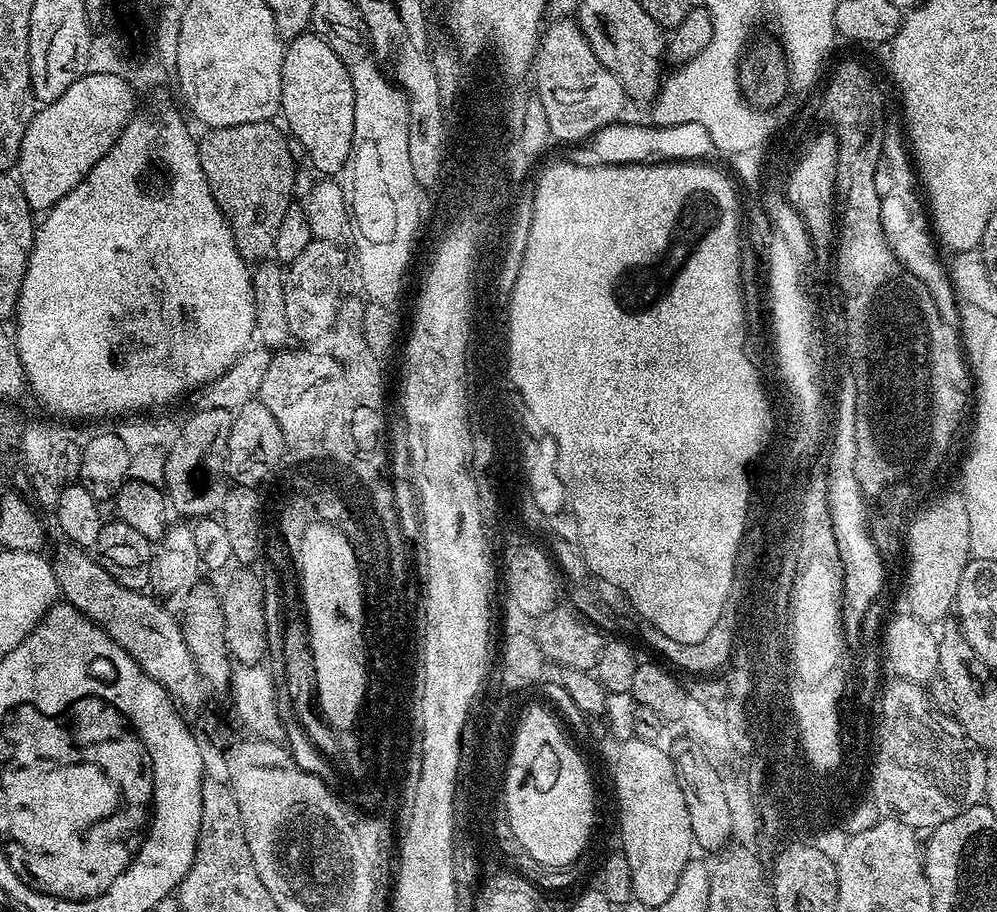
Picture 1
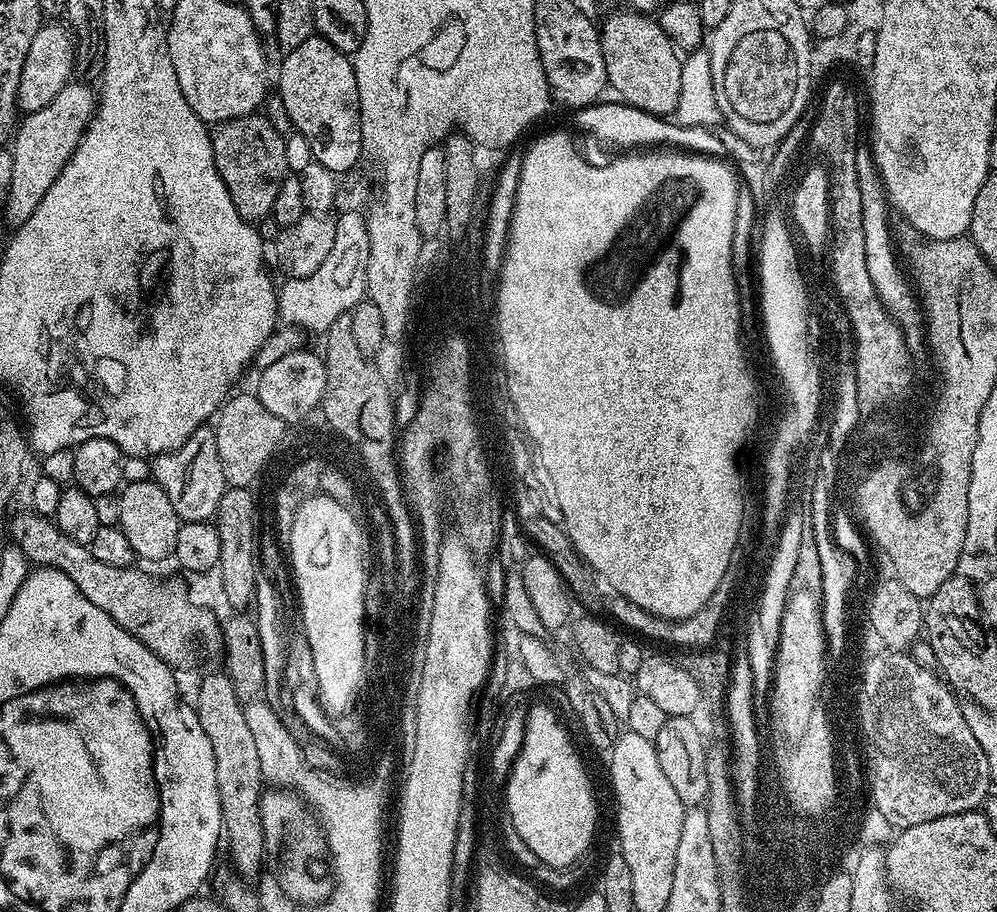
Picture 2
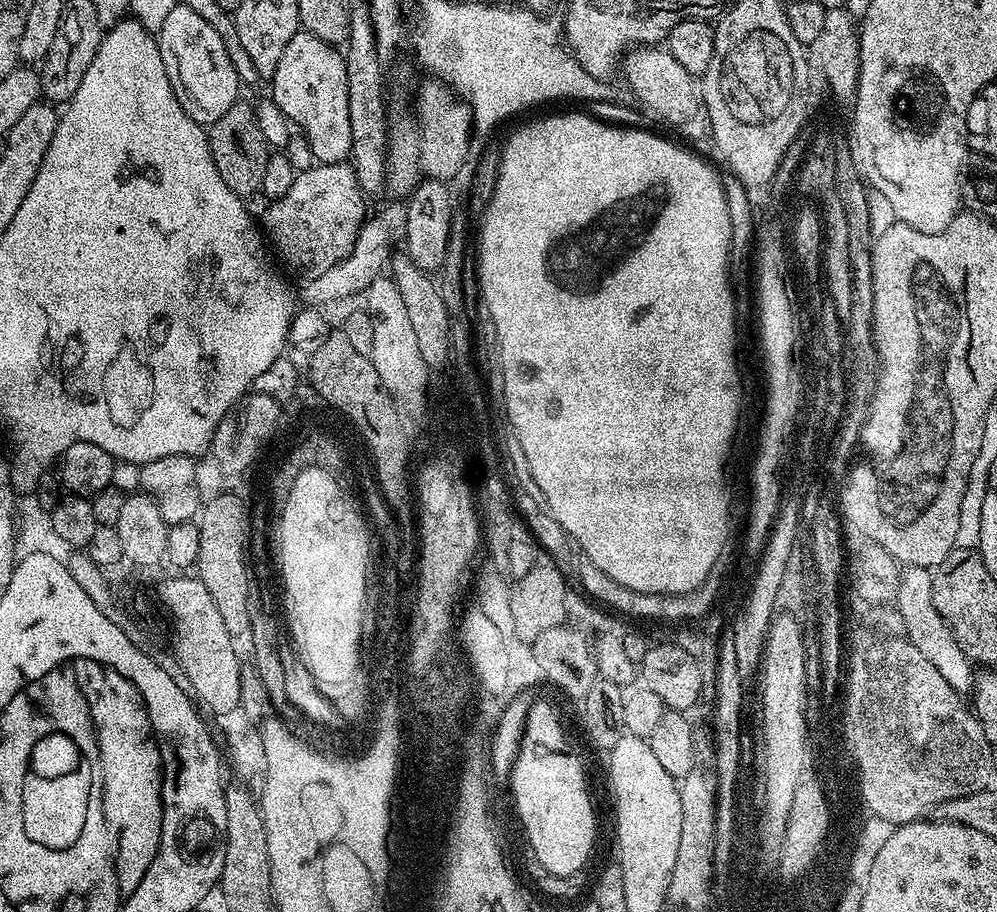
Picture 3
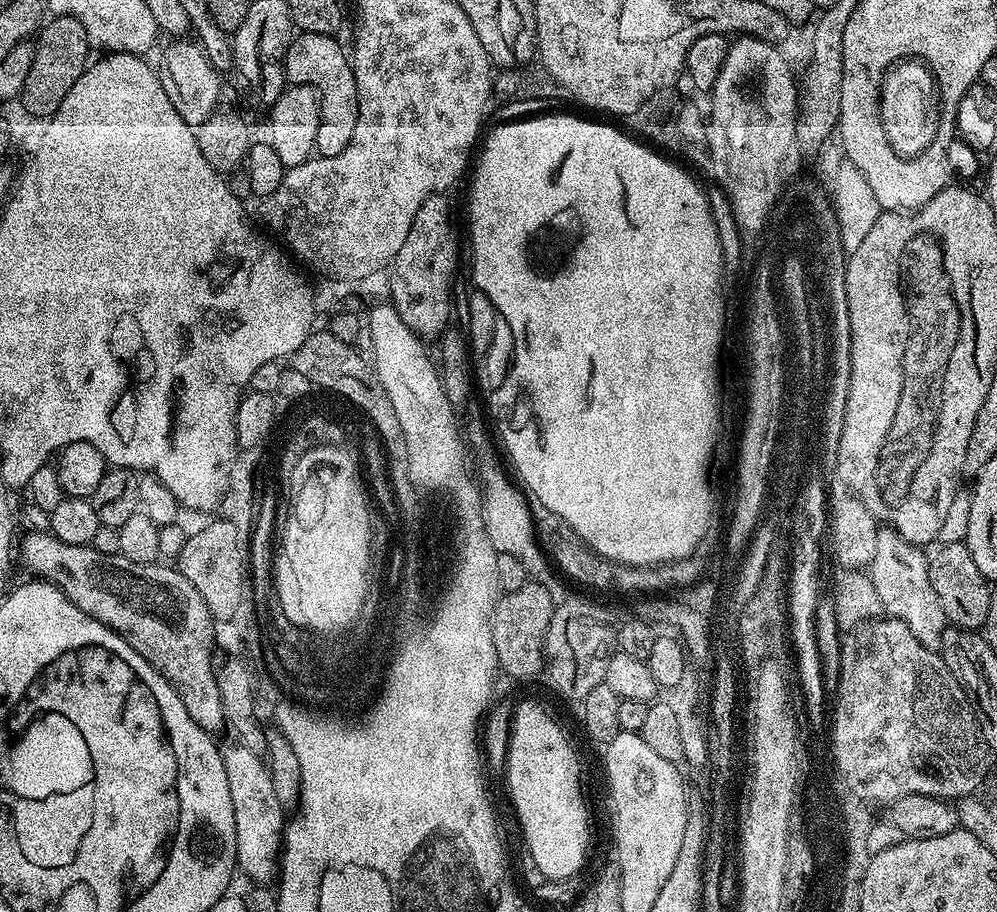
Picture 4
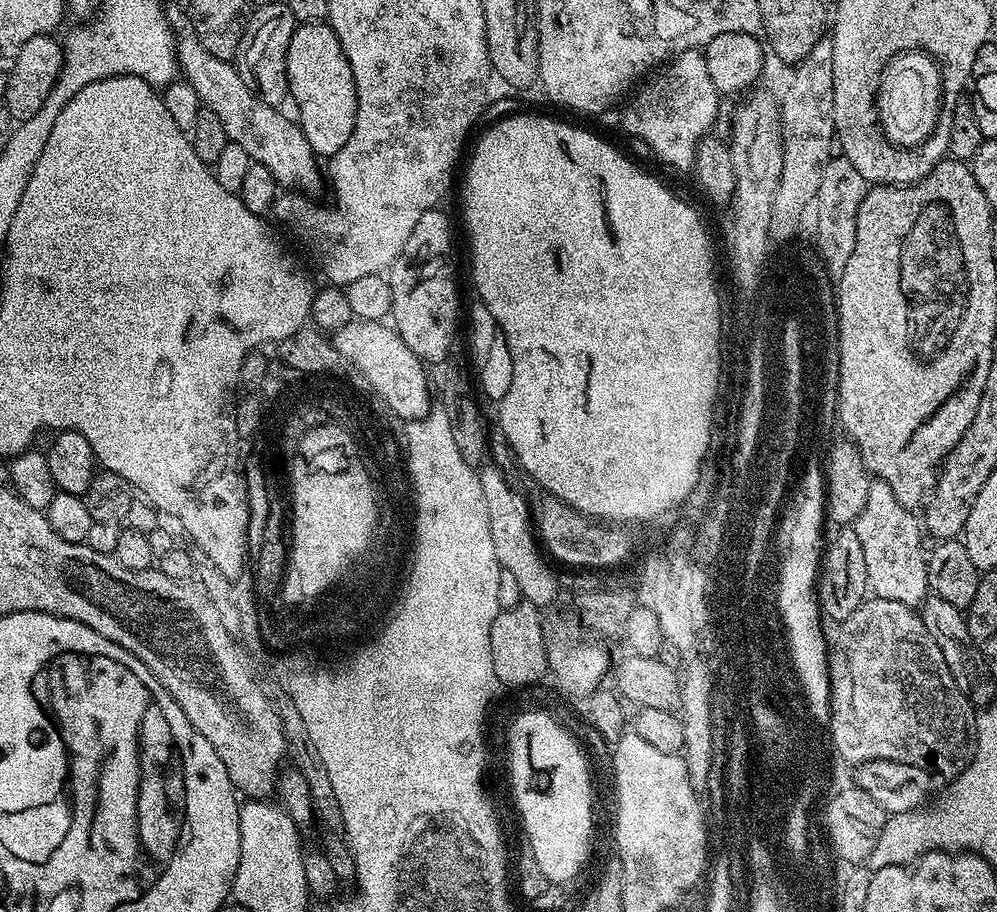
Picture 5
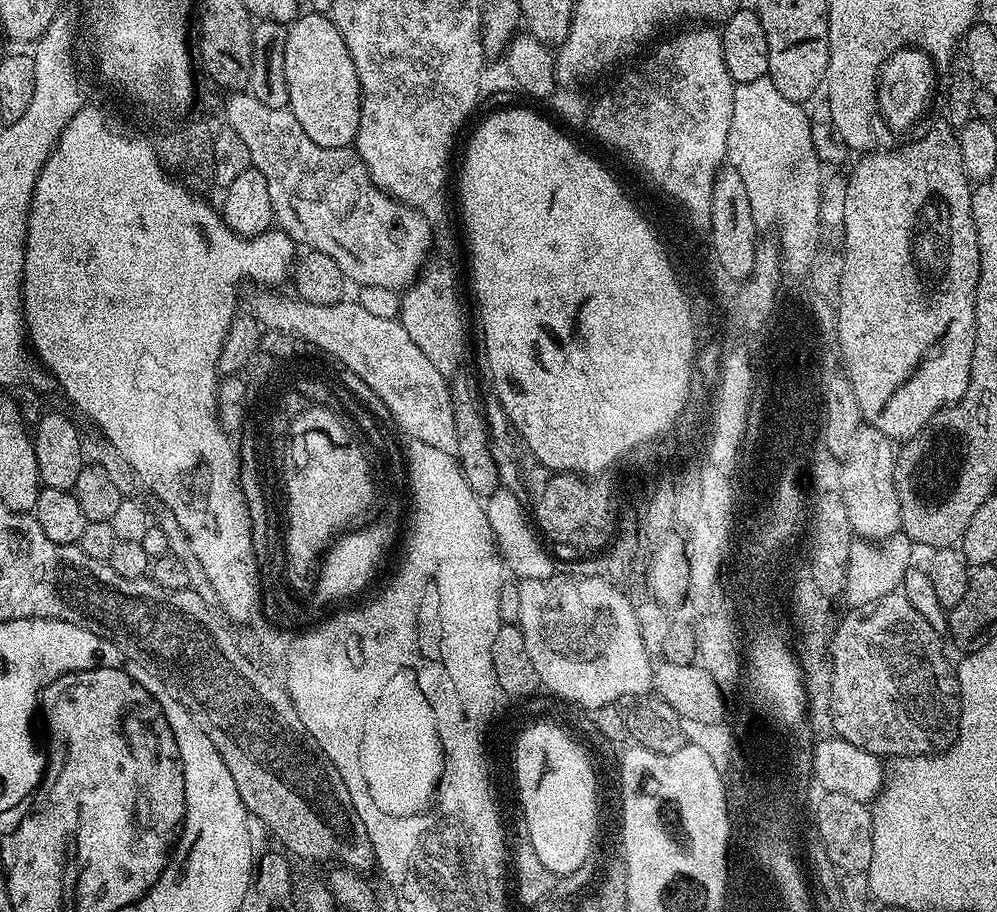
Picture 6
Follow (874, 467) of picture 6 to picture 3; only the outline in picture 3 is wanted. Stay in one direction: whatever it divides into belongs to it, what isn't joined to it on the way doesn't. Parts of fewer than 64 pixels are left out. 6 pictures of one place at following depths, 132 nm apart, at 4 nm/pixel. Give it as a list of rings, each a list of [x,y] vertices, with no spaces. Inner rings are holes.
[[[922,566],[905,567],[900,574],[894,607],[902,614],[907,640],[918,646],[919,652],[936,667],[942,678],[946,678],[953,690],[961,694],[971,693],[974,665],[962,650],[962,646],[958,646],[948,623],[938,614],[938,610],[934,610],[932,572]]]

